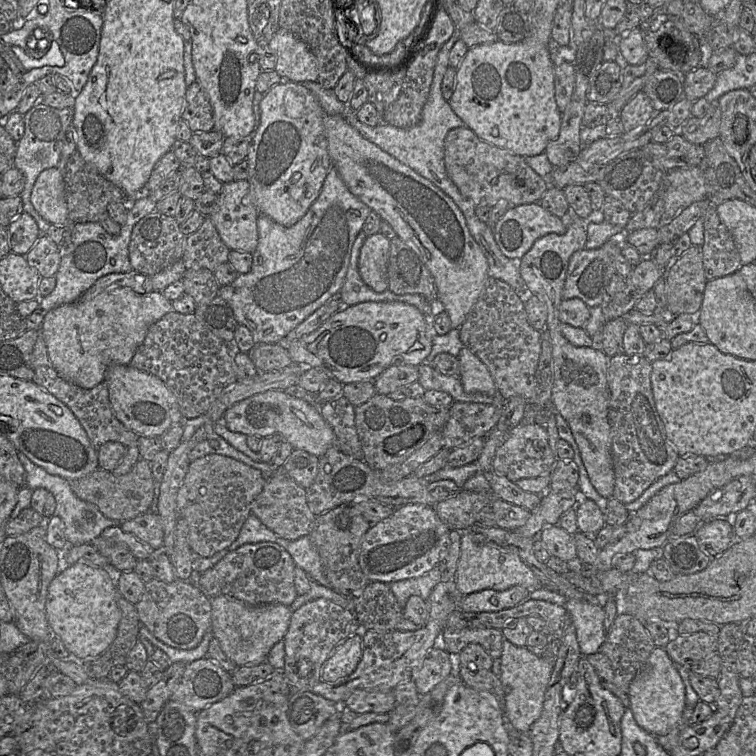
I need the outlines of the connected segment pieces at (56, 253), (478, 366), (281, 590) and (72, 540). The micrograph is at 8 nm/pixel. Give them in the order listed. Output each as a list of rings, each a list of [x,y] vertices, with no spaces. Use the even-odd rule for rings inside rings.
[[[42,233],[25,257],[41,277],[52,277],[59,269],[62,253],[60,246]]]
[[[463,347],[458,360],[459,377],[466,392],[480,392],[487,395],[494,395],[498,392],[489,369],[470,349]]]
[[[274,542],[244,544],[228,553],[213,567],[199,574],[198,583],[207,597],[225,595],[256,606],[280,603],[290,606],[298,593],[294,584],[296,564],[291,555]]]
[[[18,451],[17,453],[18,459],[26,473],[26,485],[21,487],[18,491],[17,504],[11,513],[10,519],[15,519],[22,510],[30,506],[33,490],[37,488],[44,488],[52,493],[55,498],[56,508],[54,515],[59,516],[63,521],[63,530],[67,539],[67,547],[89,544],[93,539],[99,537],[106,528],[111,526],[120,527],[121,522],[108,519],[101,513],[97,506],[79,499],[72,491],[70,481],[61,476],[49,474],[45,469],[33,463],[22,452]],[[85,512],[92,512],[94,514],[94,518],[87,519],[85,517]]]

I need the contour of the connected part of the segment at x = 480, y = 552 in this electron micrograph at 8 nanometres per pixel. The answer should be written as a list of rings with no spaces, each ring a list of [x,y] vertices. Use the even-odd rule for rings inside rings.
[[[469,531],[463,533],[461,537],[460,559],[455,574],[455,582],[464,595],[485,589],[504,591],[518,585],[530,590],[542,588],[533,571],[516,553],[494,542],[477,543],[473,541]]]

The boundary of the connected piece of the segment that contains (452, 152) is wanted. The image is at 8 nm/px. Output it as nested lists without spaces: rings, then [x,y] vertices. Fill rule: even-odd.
[[[467,126],[451,129],[444,141],[445,167],[448,176],[457,186],[460,193],[469,199],[475,206],[493,207],[499,200],[507,200],[512,206],[530,203],[539,203],[547,190],[549,179],[539,176],[524,160],[505,149],[498,148],[481,140]]]

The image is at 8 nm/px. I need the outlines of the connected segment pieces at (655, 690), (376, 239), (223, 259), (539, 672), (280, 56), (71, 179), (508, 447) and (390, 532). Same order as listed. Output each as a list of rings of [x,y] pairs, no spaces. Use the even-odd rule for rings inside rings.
[[[656,647],[630,686],[630,709],[636,723],[649,734],[664,736],[675,729],[686,707],[684,683],[675,663],[664,648]]]
[[[382,233],[366,237],[360,250],[358,270],[364,283],[375,292],[388,289],[387,260],[390,240]]]
[[[205,217],[202,225],[193,234],[186,236],[184,251],[181,257],[186,270],[189,269],[208,269],[214,272],[217,267],[228,262],[230,249],[220,238],[210,217]]]
[[[507,639],[503,642],[500,659],[500,680],[505,691],[504,715],[511,730],[528,733],[540,718],[545,694],[556,664],[553,655],[536,655],[526,647],[519,647]]]
[[[279,28],[268,41],[276,55],[275,71],[283,80],[317,81],[317,61],[308,46],[290,31]]]
[[[75,151],[69,158],[64,171],[65,192],[68,208],[69,222],[72,224],[98,222],[100,215],[107,212],[107,207],[112,202],[125,202],[125,192],[107,180],[95,167],[91,166]]]
[[[519,424],[510,431],[506,441],[497,449],[492,472],[516,482],[520,479],[551,475],[556,463],[557,460],[549,445],[547,430],[537,424]]]
[[[400,506],[391,516],[372,525],[364,535],[359,553],[360,568],[370,581],[388,584],[420,577],[446,557],[451,544],[450,531],[433,506]]]

